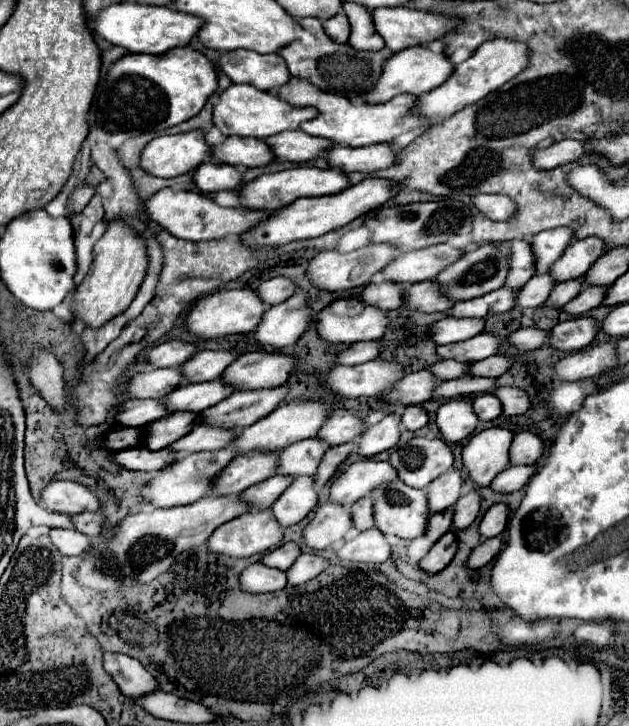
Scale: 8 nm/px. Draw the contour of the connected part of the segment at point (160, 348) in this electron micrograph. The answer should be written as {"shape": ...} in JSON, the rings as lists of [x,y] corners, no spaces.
{"shape":[[[169,340],[163,344],[157,344],[147,354],[149,368],[177,368],[187,358],[191,358],[197,352],[197,348],[189,342],[181,340]]]}

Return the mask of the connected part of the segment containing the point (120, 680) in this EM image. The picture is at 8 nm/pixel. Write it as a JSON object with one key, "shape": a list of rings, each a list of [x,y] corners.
{"shape":[[[105,652],[103,668],[115,680],[119,690],[129,698],[137,698],[139,694],[149,694],[151,690],[157,690],[155,678],[151,678],[151,674],[127,654]]]}

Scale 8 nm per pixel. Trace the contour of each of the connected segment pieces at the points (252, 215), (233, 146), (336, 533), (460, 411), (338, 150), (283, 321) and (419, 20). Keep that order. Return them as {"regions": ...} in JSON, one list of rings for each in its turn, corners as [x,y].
{"regions":[[[[161,188],[153,196],[149,196],[145,200],[145,210],[153,222],[163,226],[175,238],[193,240],[193,242],[211,240],[211,238],[225,238],[227,234],[239,236],[245,230],[249,230],[255,222],[261,222],[267,216],[267,212],[261,212],[261,210],[249,212],[243,208],[221,208],[211,198],[203,196],[201,192],[187,192],[187,190],[173,192],[171,188]]],[[[231,136],[225,138],[221,144],[211,148],[211,154],[217,162],[231,164],[237,168],[255,168],[255,166],[267,166],[275,160],[265,140],[259,138],[239,138]]],[[[327,502],[317,508],[313,520],[303,528],[303,542],[307,548],[325,550],[329,548],[329,544],[341,542],[349,528],[351,528],[349,508]]],[[[447,400],[437,410],[437,428],[447,442],[461,442],[473,434],[479,418],[467,400]]],[[[371,144],[365,148],[347,148],[331,146],[325,152],[325,158],[331,168],[341,172],[375,172],[395,164],[397,154],[389,150],[389,144]]],[[[293,294],[287,302],[265,310],[259,326],[255,328],[255,340],[261,346],[285,348],[299,340],[307,324],[313,320],[313,312],[307,306],[305,294]]],[[[405,6],[373,8],[371,18],[373,18],[375,30],[381,34],[387,48],[391,48],[393,52],[399,52],[415,44],[433,42],[443,34],[447,34],[451,26],[459,24],[439,14],[411,10]]]]}

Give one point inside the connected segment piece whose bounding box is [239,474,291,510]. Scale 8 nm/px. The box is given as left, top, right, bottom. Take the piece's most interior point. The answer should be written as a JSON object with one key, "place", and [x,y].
{"place":[259,496]}

